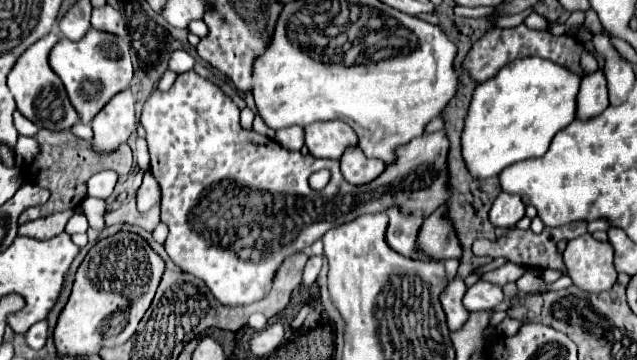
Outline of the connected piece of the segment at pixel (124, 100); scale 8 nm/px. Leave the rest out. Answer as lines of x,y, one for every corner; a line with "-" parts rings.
131,89
113,97
113,101
109,101
109,105
93,119
91,127
91,145
101,155
113,153
119,145
127,143
129,135
135,131
135,99

